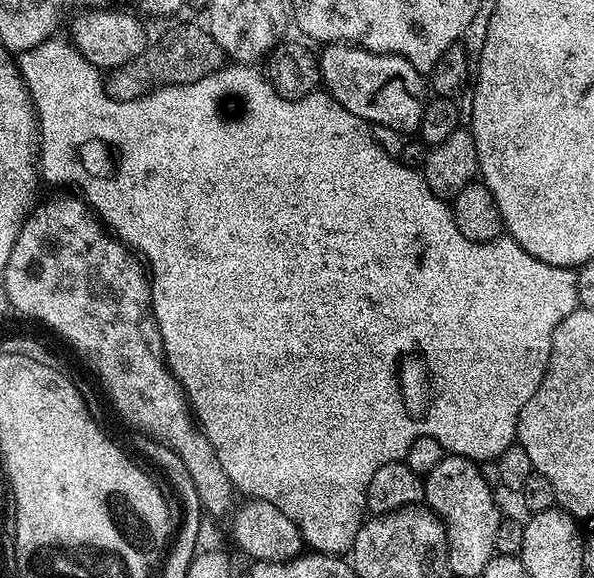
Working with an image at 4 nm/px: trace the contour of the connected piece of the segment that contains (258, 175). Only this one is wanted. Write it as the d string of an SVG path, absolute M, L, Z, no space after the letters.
M61 36L48 38L43 44L30 50L22 50L19 54L21 77L25 80L29 96L33 99L33 108L37 111L40 177L44 181L46 178L53 186L78 186L81 189L80 197L92 207L97 218L112 231L116 240L124 243L129 250L136 252L147 263L153 291L153 319L157 322L161 333L165 361L169 363L169 371L177 378L178 385L189 389L189 395L195 403L197 425L208 442L213 445L214 452L219 456L219 464L223 464L223 472L227 472L227 476L233 481L234 488L250 499L275 504L275 508L279 508L283 516L290 518L301 529L301 537L305 539L305 545L310 551L345 556L352 551L355 536L359 536L359 528L367 518L365 501L367 500L367 484L371 484L371 476L375 476L375 472L379 472L383 464L402 461L405 453L411 448L411 444L419 436L431 436L439 440L439 444L448 453L469 458L478 464L492 463L508 446L517 442L519 416L527 400L535 396L549 367L551 340L555 328L559 328L559 324L563 324L563 320L571 316L573 310L578 309L576 269L544 263L543 260L531 256L531 252L524 250L514 238L508 236L502 236L490 242L467 240L467 236L463 236L463 232L455 228L450 203L446 199L437 198L435 192L431 192L431 188L425 183L424 173L412 166L404 166L396 157L389 157L373 138L370 123L347 112L347 108L343 108L343 104L339 104L339 100L335 100L327 92L314 92L306 98L284 98L277 94L276 88L268 77L262 71L260 74L252 65L226 64L220 70L211 72L191 84L165 86L161 90L153 90L150 94L144 94L143 97L130 102L120 102L105 91L105 78L102 71L92 66L74 48L72 41L62 38Z

